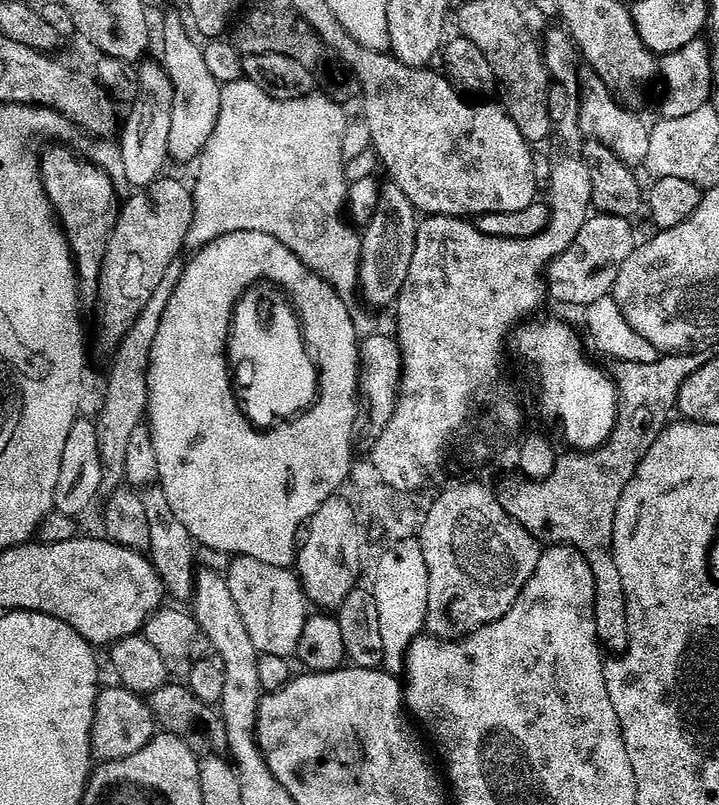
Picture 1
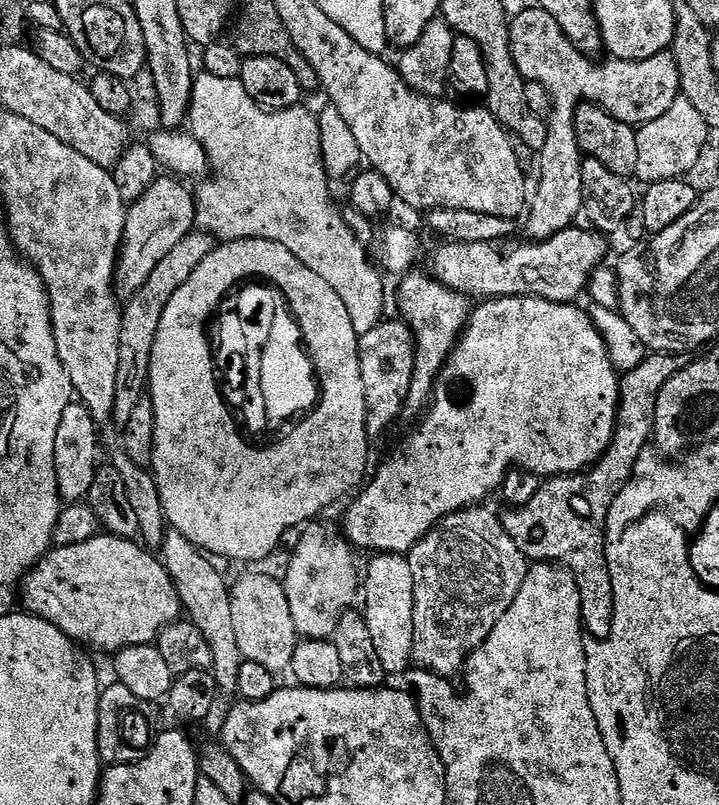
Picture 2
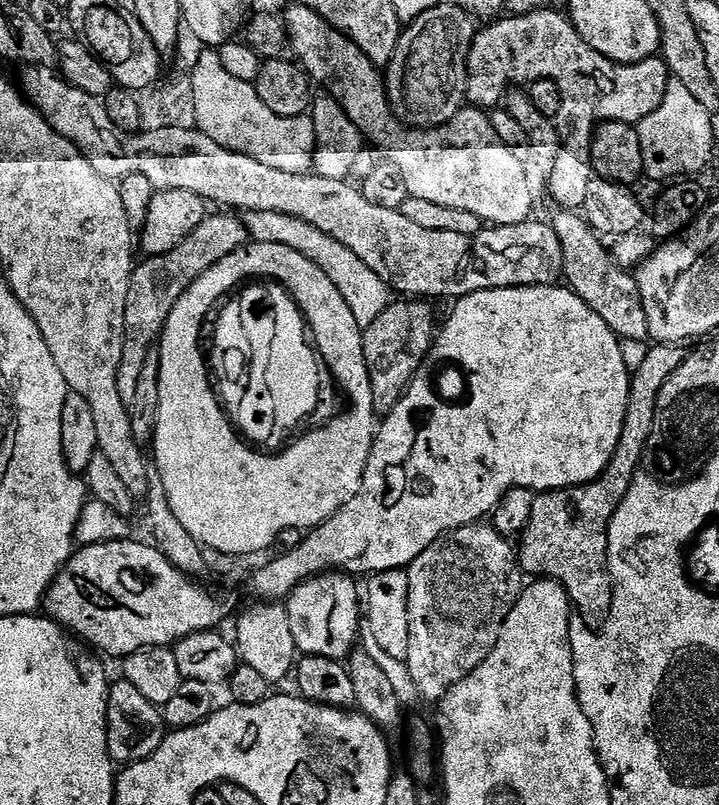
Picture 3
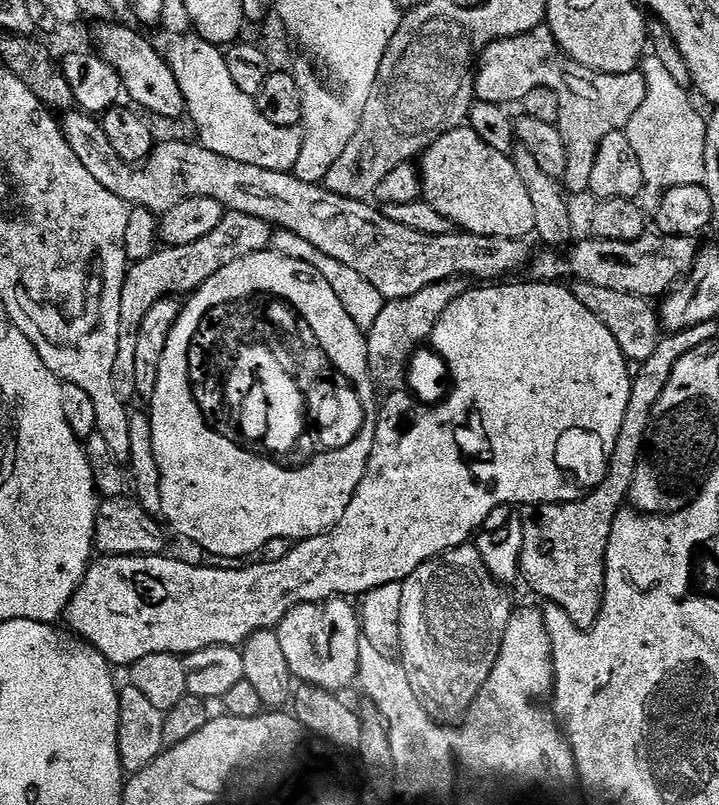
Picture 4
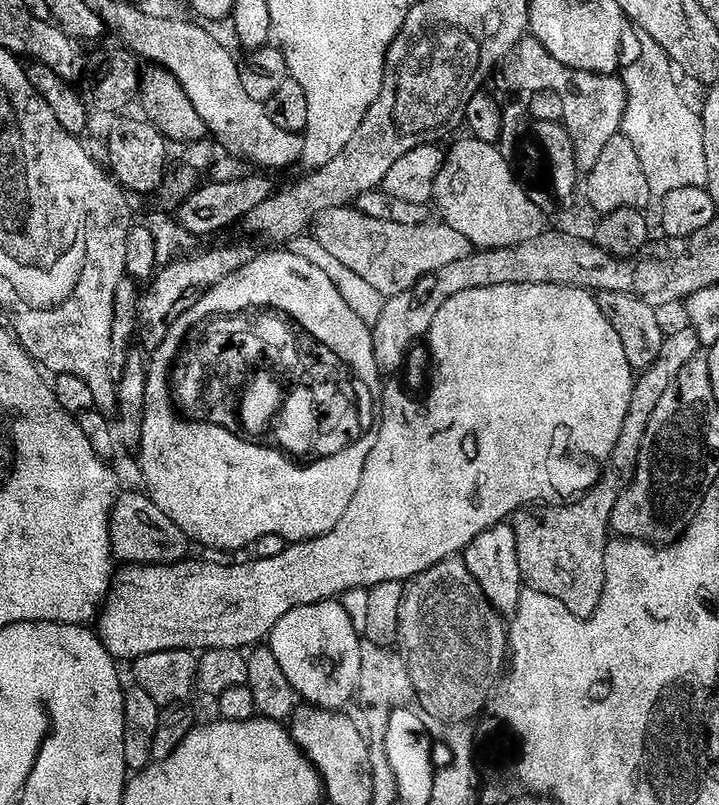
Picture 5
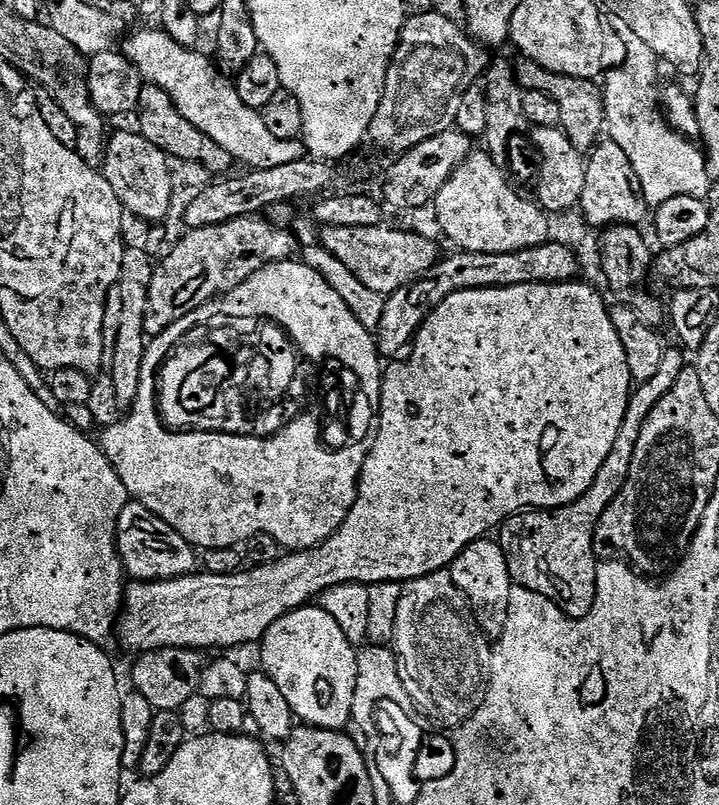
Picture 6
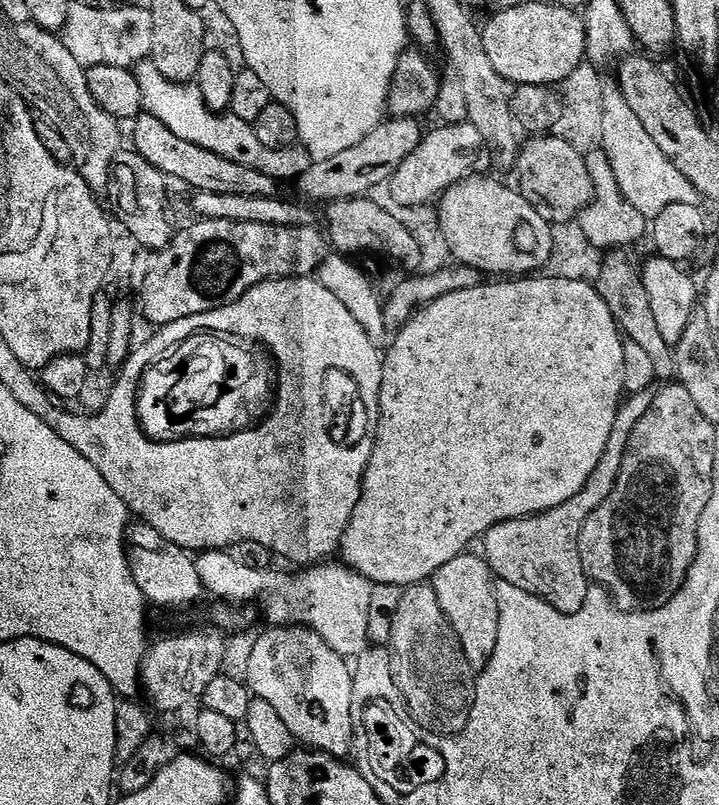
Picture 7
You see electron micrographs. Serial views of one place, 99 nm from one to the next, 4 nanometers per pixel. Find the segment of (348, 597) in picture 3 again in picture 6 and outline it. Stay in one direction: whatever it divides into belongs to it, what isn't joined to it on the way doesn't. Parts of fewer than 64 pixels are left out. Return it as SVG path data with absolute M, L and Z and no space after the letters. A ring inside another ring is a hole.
M305 606L287 612L259 641L263 671L274 678L297 721L313 728L347 729L352 720L354 690L358 678L357 649L326 610Z

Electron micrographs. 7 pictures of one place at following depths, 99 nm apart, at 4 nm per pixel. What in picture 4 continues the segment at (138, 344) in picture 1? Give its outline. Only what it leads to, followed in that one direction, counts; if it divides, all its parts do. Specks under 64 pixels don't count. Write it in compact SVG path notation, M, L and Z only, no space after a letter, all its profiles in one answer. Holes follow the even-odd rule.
M225 211L222 222L218 222L218 226L214 226L206 238L198 238L198 242L190 242L190 246L161 247L152 252L150 258L137 260L129 267L122 286L118 358L114 358L114 390L118 390L118 398L125 402L137 399L134 354L138 343L138 326L142 326L142 318L150 314L150 306L159 300L179 297L179 292L191 294L214 274L218 274L222 266L230 266L230 262L238 262L238 258L265 251L272 243L273 231L273 225L262 218L254 218L254 214Z

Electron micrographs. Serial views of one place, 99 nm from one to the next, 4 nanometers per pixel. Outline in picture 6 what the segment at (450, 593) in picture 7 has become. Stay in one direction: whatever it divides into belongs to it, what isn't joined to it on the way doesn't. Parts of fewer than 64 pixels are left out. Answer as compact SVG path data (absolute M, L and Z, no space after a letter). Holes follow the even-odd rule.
M492 538L474 541L452 561L450 571L458 590L462 590L468 605L472 607L478 626L488 635L489 640L493 642L499 640L502 630L506 630L506 618L510 610L510 590L514 587L512 575L506 566L506 554L499 543Z

